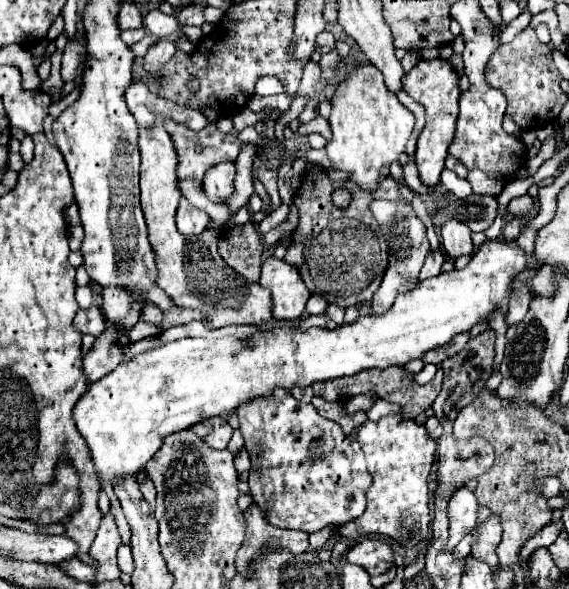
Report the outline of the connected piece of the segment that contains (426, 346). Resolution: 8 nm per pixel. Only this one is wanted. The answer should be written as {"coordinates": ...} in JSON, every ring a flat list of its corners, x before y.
{"coordinates":[[503,239,485,241,479,251,473,255,471,263,461,271,441,273,437,277,425,279,411,293,399,295,393,307,383,315,359,317,353,325,341,325,335,331,323,327,311,327,307,331,297,329,281,329,273,327,265,333,255,335,249,341,233,341,225,339,179,339,167,343,163,347,145,351,125,363,121,363,115,371,105,375,103,379,89,385,87,393,79,399,73,409,73,419,77,423,79,433,85,437,91,447,91,457,97,467,99,479,113,479,135,475,145,467,145,463,159,451,161,439,169,433,183,431,203,419,215,415,231,415,241,403,271,395,275,387,283,387,291,391,293,385,307,387,315,381,327,381,355,375,363,369,387,369,391,365,407,365,411,359,423,357,429,349,437,345,445,345,453,335,469,331,479,321,491,317,495,307,503,305,505,293,509,293,513,279,527,269,527,255,517,247,515,241,505,243]]}

